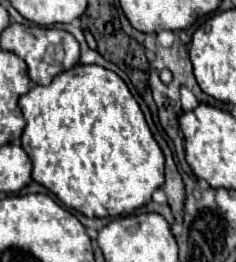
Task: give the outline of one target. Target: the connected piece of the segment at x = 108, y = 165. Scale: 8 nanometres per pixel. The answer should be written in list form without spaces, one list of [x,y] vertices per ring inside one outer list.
[[[76,65],[68,71],[62,71],[60,75],[56,75],[52,79],[52,83],[48,87],[44,85],[36,85],[32,91],[28,91],[24,97],[20,97],[20,109],[24,113],[24,119],[26,119],[26,127],[24,127],[24,133],[22,133],[22,149],[28,153],[34,169],[32,169],[32,179],[40,185],[44,185],[48,191],[52,191],[66,207],[70,209],[76,209],[80,213],[84,213],[86,217],[120,217],[120,215],[126,215],[126,213],[132,213],[134,209],[140,209],[142,205],[150,203],[152,199],[152,193],[164,183],[164,155],[158,147],[158,143],[154,141],[152,133],[150,133],[150,127],[140,111],[140,105],[136,103],[136,99],[132,97],[132,93],[128,91],[128,85],[112,71],[100,67],[100,65]]]

